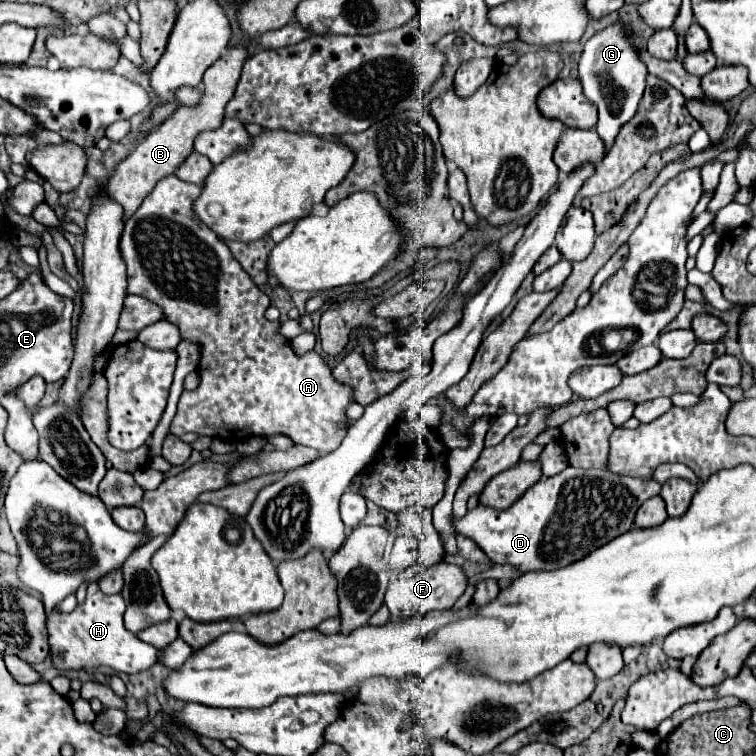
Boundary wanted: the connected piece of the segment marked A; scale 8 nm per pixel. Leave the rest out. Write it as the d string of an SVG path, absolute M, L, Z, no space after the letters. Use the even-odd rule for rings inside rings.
M167 176L163 178L161 182L157 182L157 186L153 188L153 192L149 192L149 196L145 196L143 204L139 206L139 210L125 222L125 228L123 228L123 234L121 234L121 242L119 242L119 248L121 248L121 256L127 264L127 294L139 294L143 298L147 298L149 302L157 304L161 310L163 310L163 318L169 320L171 324L175 324L179 328L179 334L185 342L193 342L201 348L201 362L199 362L199 386L189 392L189 390L183 390L181 398L179 398L179 406L177 406L177 414L171 422L171 432L175 436L183 436L185 432L195 432L199 436L211 436L211 438L221 438L221 440L227 440L227 442L239 442L241 438L249 438L249 436L273 436L273 434L285 434L289 436L295 444L303 444L303 446L311 446L315 450L319 450L321 454L329 454L333 450L339 448L339 444L343 442L349 426L351 426L351 420L347 418L345 410L347 406L351 406L355 402L355 388L349 386L349 384L341 384L333 378L333 370L331 366L323 360L323 356L319 356L315 350L299 356L295 354L295 350L291 348L291 340L285 338L281 332L279 332L279 320L271 322L265 318L265 310L269 306L269 298L265 292L261 292L255 282L249 278L249 274L241 268L241 264L233 258L233 254L229 252L227 244L211 230L207 228L205 224L201 224L201 220L193 214L193 200L199 196L201 188L199 186L193 186L193 184L187 184L187 182L181 182L177 176Z

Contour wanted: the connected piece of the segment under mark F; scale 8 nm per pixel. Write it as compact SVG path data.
M441 560L441 562L437 562L429 568L421 568L415 562L405 572L401 572L401 574L397 574L389 580L389 588L387 588L387 594L385 594L385 604L391 612L391 616L395 616L395 618L421 616L421 614L431 612L431 610L451 608L463 596L465 588L467 588L467 576L465 576L463 566L447 562L447 572L445 572L445 560Z

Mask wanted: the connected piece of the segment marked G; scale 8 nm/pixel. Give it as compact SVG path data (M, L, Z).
M617 20L585 42L585 50L579 60L579 80L583 84L583 94L599 108L599 122L595 130L607 148L611 148L621 124L629 122L635 116L639 100L647 86L649 72L639 56L639 44L639 32L633 30L629 22Z

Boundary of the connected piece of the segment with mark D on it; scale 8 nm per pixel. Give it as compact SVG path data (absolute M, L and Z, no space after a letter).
M567 466L563 472L541 478L537 484L533 484L511 508L507 510L493 510L477 504L477 508L469 510L465 516L457 518L451 516L455 532L471 538L477 542L477 546L489 556L495 564L513 564L521 572L531 570L553 570L567 566L575 560L581 560L595 548L603 546L605 542L617 538L619 534L631 530L633 518L637 508L651 496L657 496L661 490L661 484L651 478L633 478L633 476L621 476L609 470L581 470Z

